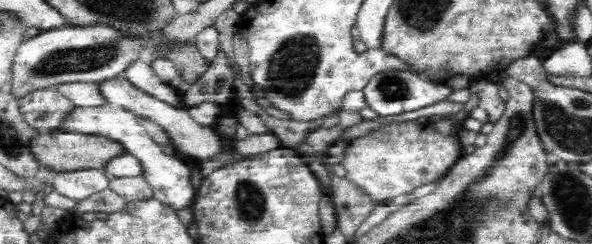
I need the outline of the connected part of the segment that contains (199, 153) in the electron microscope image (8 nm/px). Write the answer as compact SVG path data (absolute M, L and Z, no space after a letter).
M120 77L116 78L113 81L108 81L106 85L102 85L103 95L108 99L108 103L113 106L120 105L134 114L140 114L146 119L158 123L166 131L176 153L186 155L186 157L194 157L198 161L214 161L226 153L234 153L236 141L232 140L228 134L216 131L216 128L213 127L202 126L192 118L186 108L171 106L164 101L146 95L146 93L141 93L130 82L124 81Z

